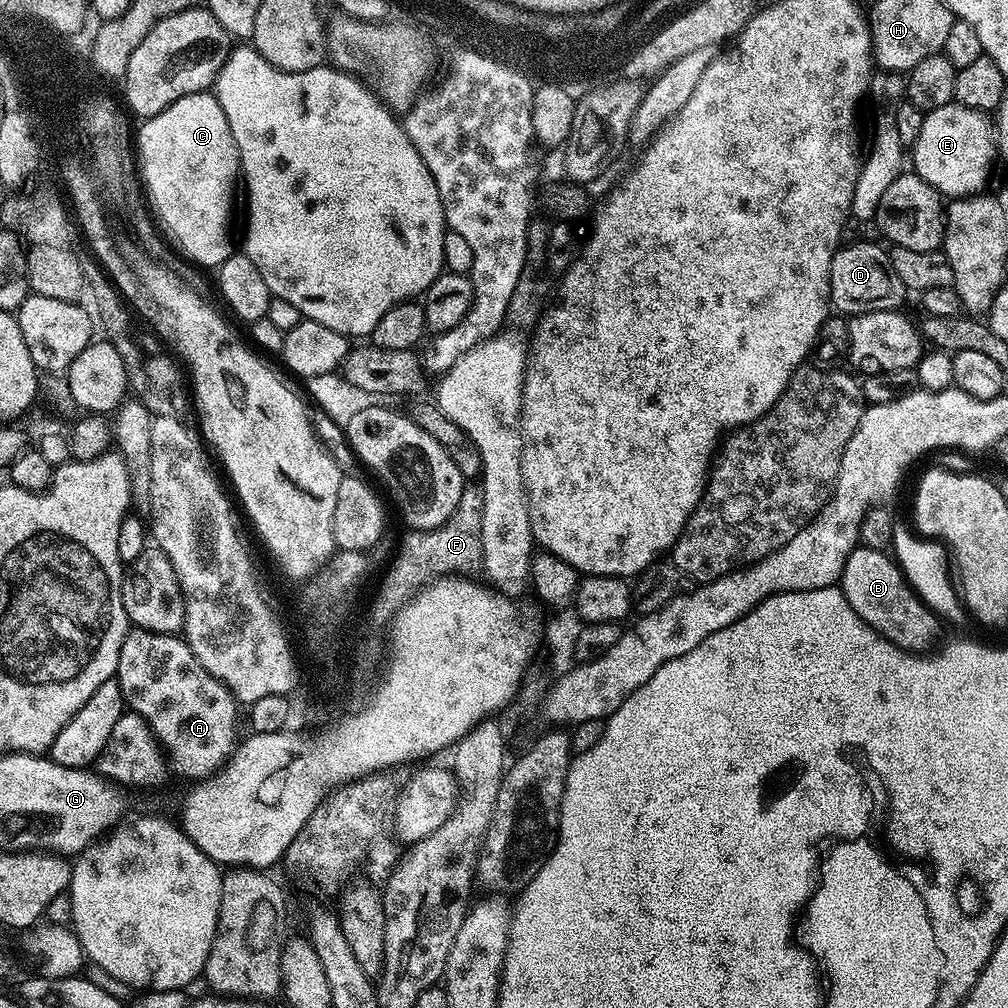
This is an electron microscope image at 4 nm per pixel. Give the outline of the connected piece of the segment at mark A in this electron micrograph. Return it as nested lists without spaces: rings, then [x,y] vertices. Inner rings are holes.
[[[129,627],[118,654],[114,677],[124,695],[124,703],[150,726],[160,741],[173,773],[181,772],[191,778],[203,778],[223,767],[238,744],[236,736],[236,708],[238,701],[218,678],[214,678],[194,658],[188,641],[179,635],[158,634],[145,628]]]

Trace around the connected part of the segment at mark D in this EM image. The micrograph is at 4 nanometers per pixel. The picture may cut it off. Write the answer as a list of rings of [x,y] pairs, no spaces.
[[[876,242],[859,243],[845,243],[837,248],[830,262],[831,307],[848,318],[871,312],[897,311],[904,300],[906,289],[902,278],[894,274],[894,266],[890,266],[888,252],[880,249],[881,245]]]

